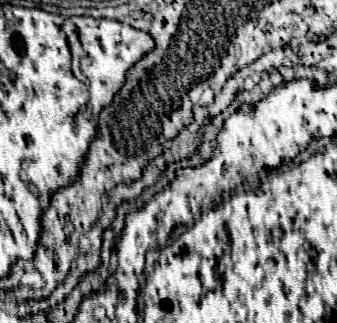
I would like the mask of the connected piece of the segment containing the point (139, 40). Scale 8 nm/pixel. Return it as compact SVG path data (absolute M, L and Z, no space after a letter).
M70 17L70 21L76 25L78 39L84 47L84 57L80 59L80 69L90 81L92 89L92 111L100 113L106 105L112 103L116 93L122 89L122 85L128 79L128 69L132 69L144 55L148 55L156 43L150 33L130 27L126 23L114 21L114 19L94 19L94 17Z

